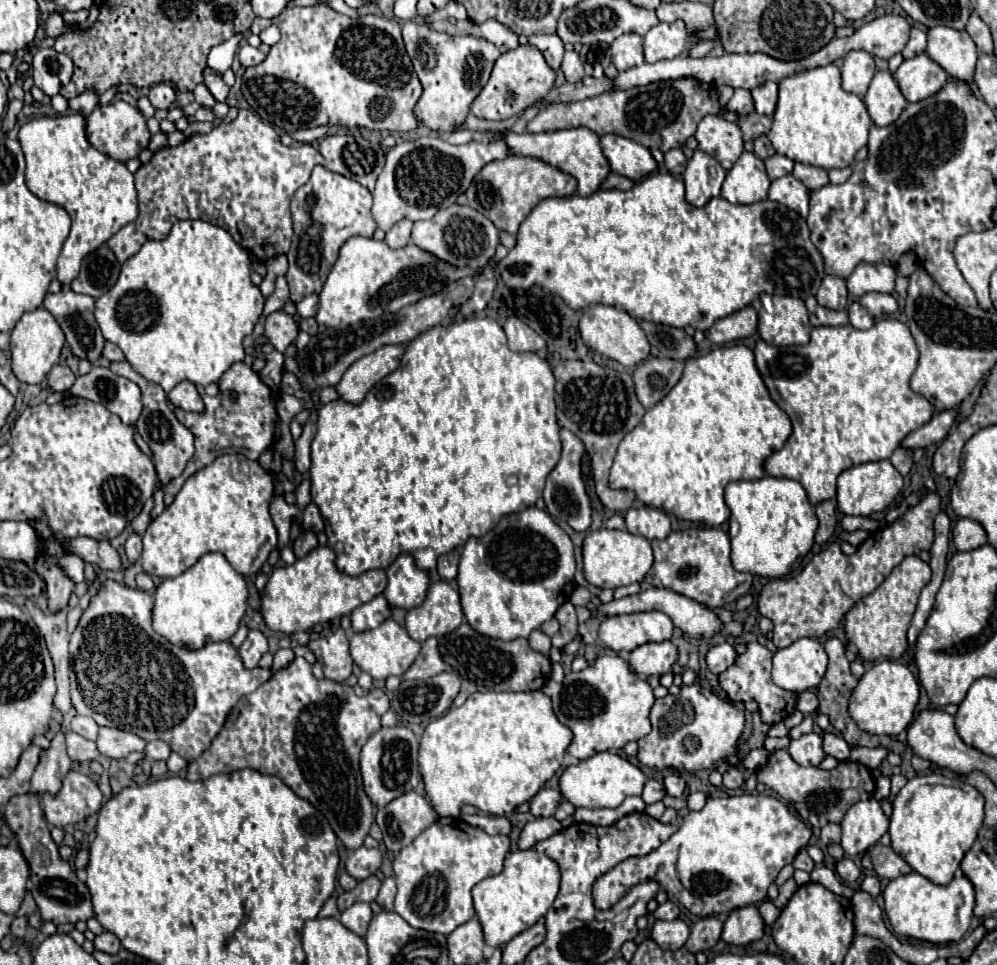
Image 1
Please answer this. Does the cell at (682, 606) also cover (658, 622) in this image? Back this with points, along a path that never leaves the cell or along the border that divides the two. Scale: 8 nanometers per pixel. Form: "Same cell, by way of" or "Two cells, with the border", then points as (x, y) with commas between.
Two cells, with the border (607, 616), (638, 612), (660, 611), (661, 613), (665, 613), (665, 615), (667, 615), (667, 617), (671, 619), (672, 624), (674, 626)

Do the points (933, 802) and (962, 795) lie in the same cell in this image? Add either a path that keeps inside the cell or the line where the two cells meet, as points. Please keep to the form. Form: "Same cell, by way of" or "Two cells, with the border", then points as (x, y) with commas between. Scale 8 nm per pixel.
Same cell, by way of (955, 791)

